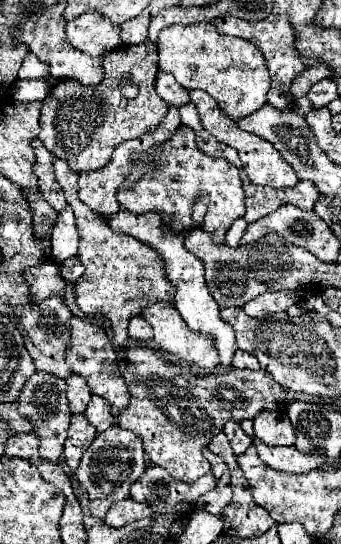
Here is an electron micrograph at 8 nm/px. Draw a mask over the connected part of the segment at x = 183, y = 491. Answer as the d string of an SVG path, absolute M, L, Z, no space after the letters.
M150 466L130 488L130 498L148 504L154 512L178 514L192 508L198 496L210 492L214 486L214 474L206 474L194 482L180 482L174 480L164 468Z

